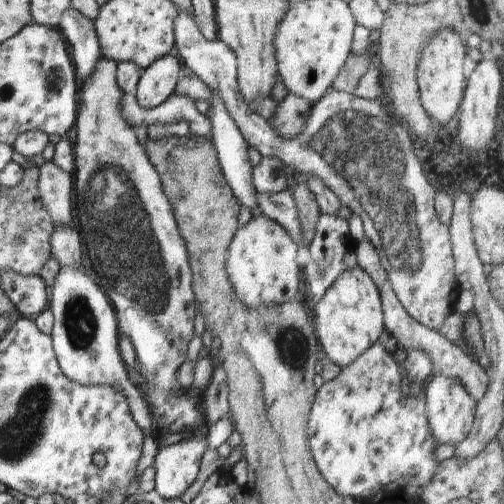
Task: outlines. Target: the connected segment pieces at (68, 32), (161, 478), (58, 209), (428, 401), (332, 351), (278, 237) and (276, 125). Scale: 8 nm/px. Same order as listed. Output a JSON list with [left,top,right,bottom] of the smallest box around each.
[[58,6,102,82],[153,433,206,500],[38,161,73,226],[423,375,477,446],[312,265,385,368],[226,213,302,309],[267,93,312,141]]

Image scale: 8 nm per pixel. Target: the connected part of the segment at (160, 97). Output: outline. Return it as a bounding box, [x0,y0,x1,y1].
[135,53,180,109]

